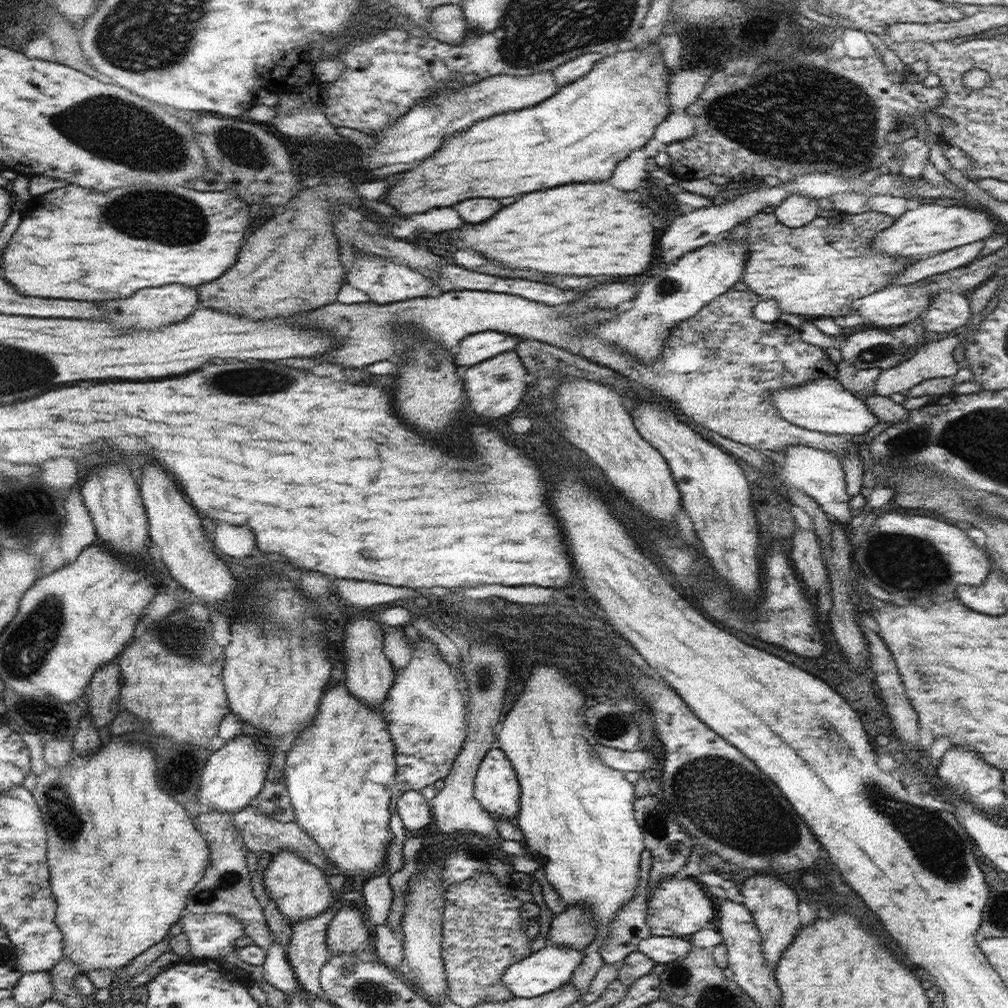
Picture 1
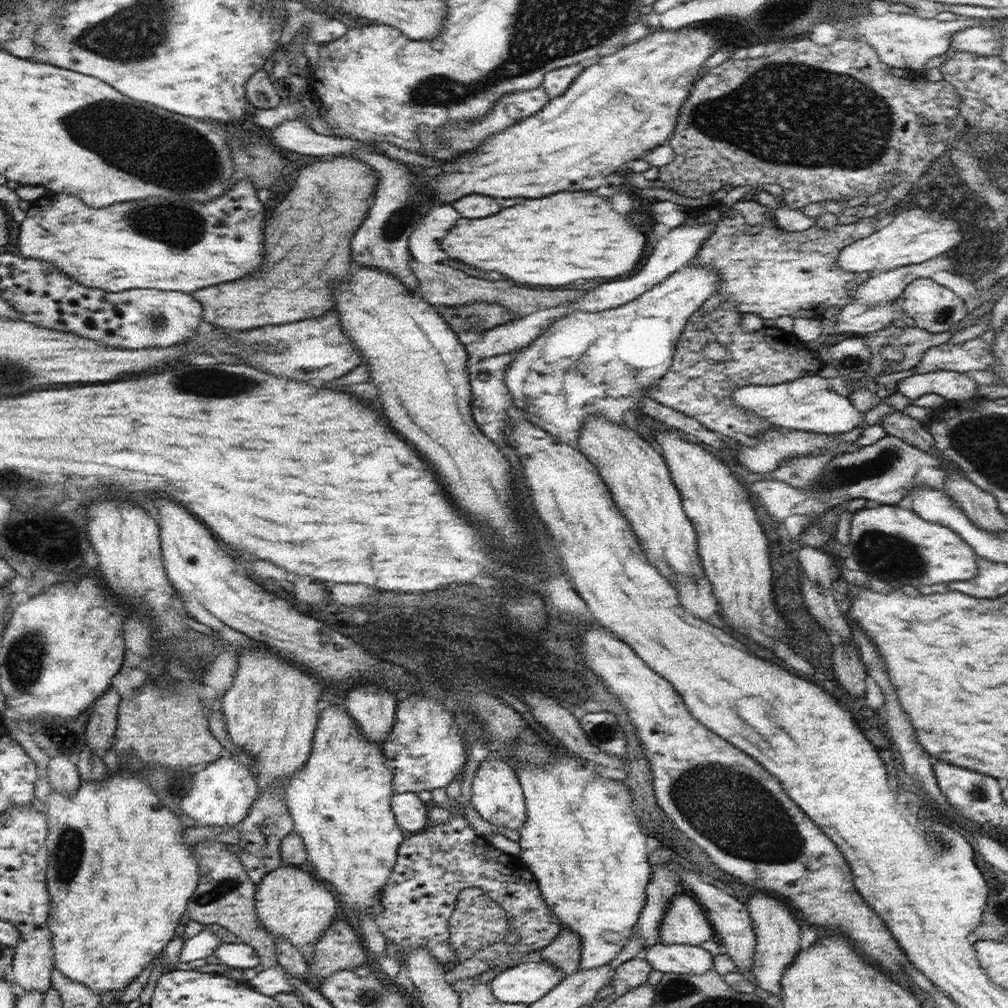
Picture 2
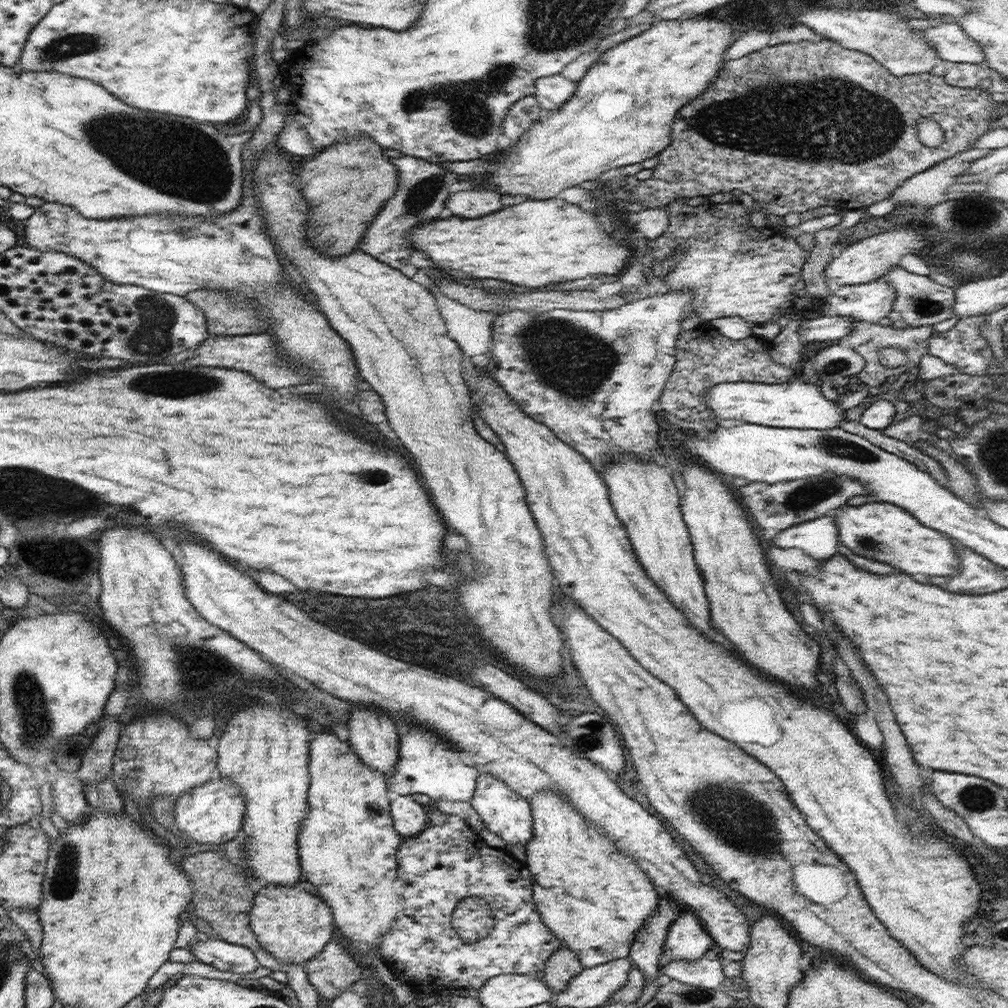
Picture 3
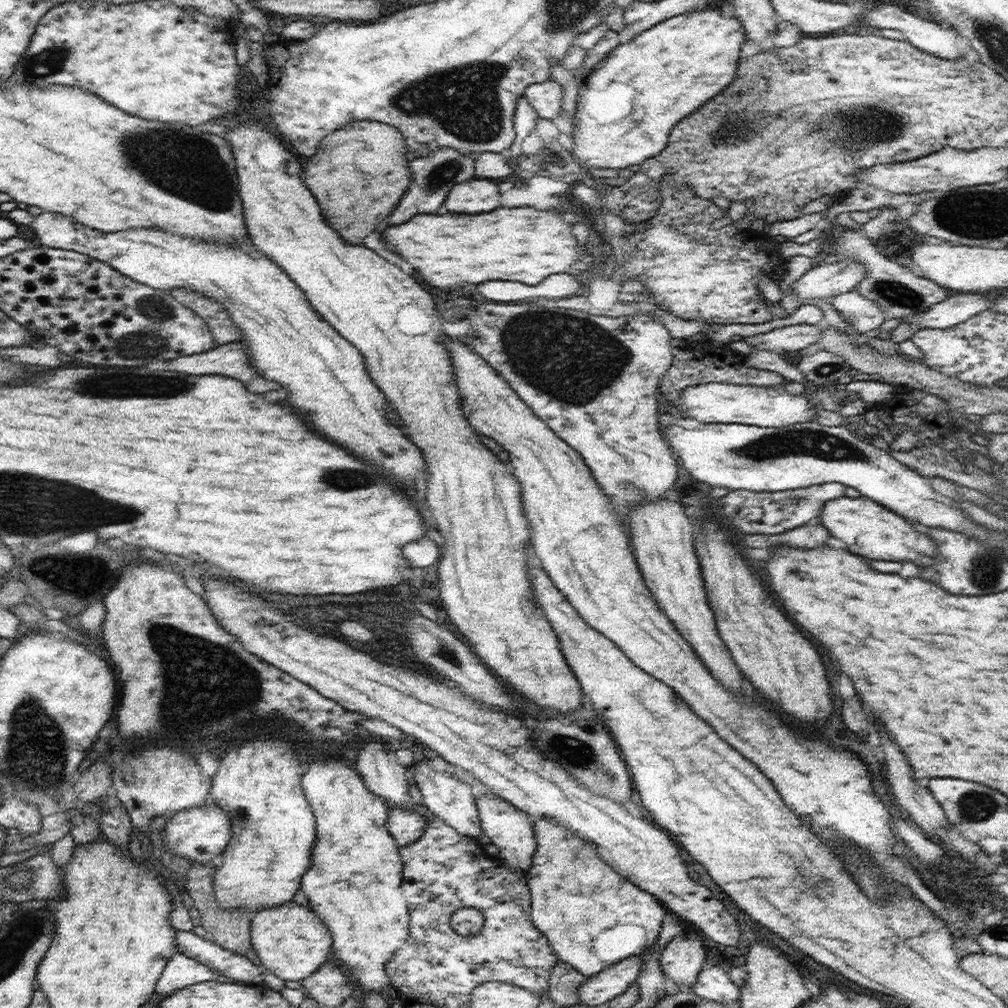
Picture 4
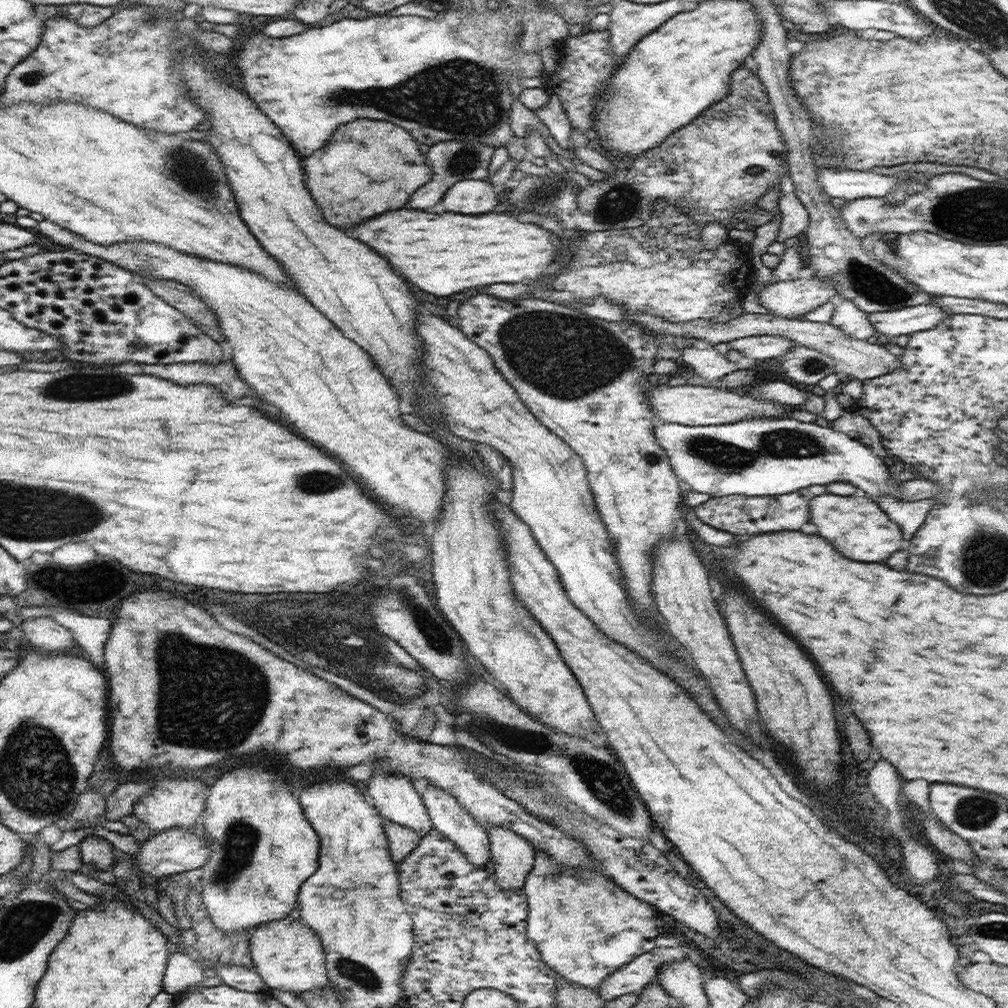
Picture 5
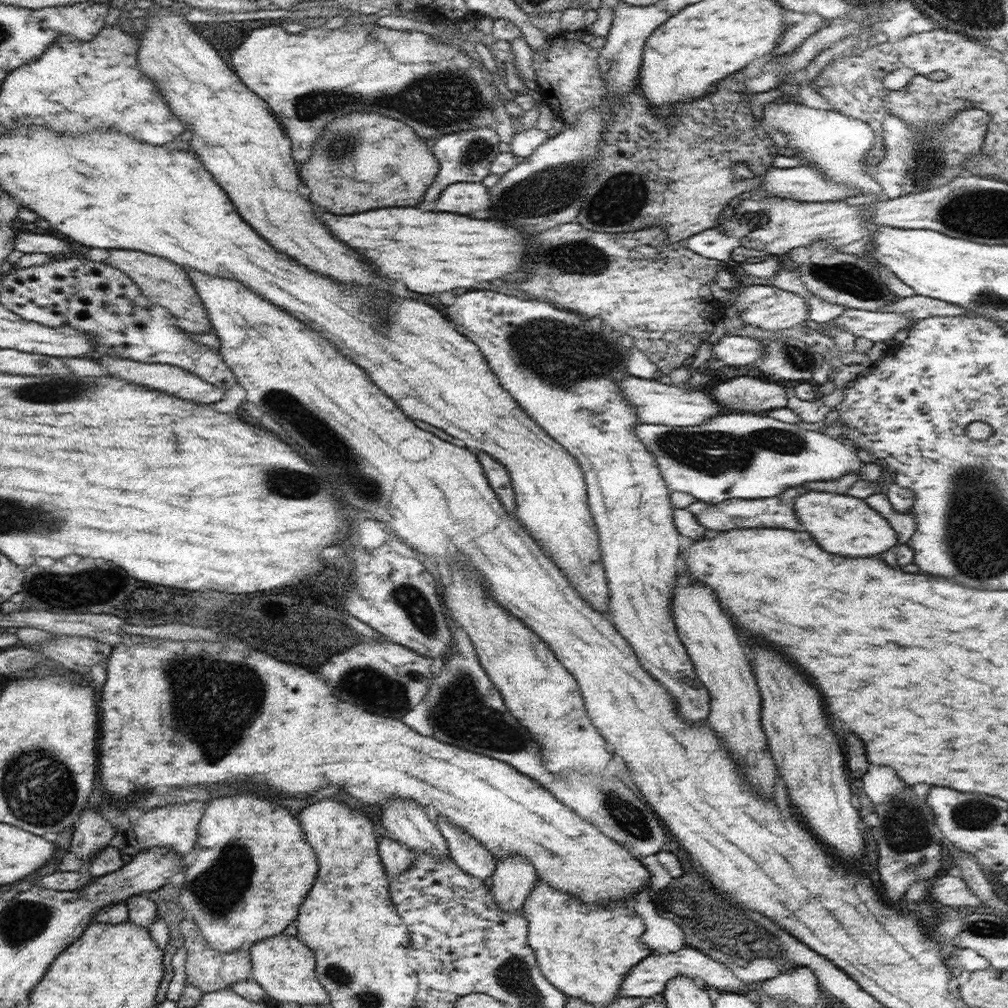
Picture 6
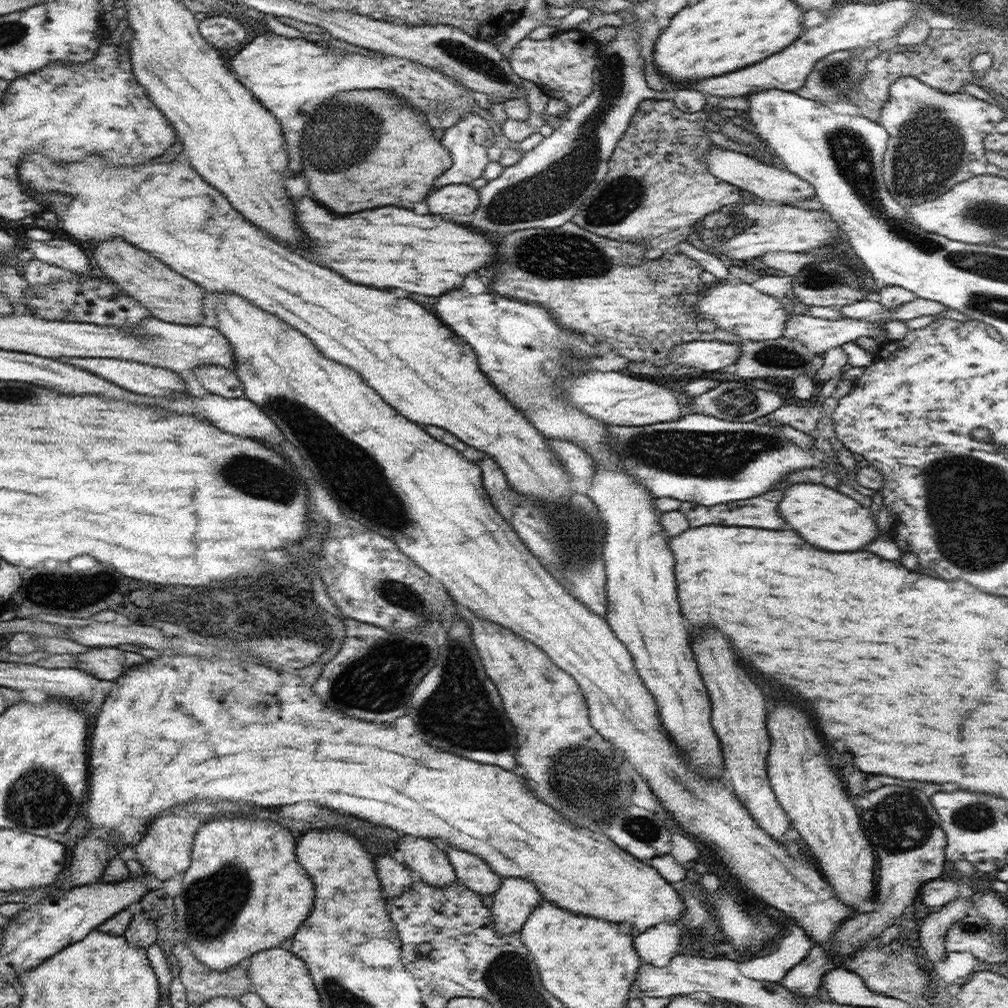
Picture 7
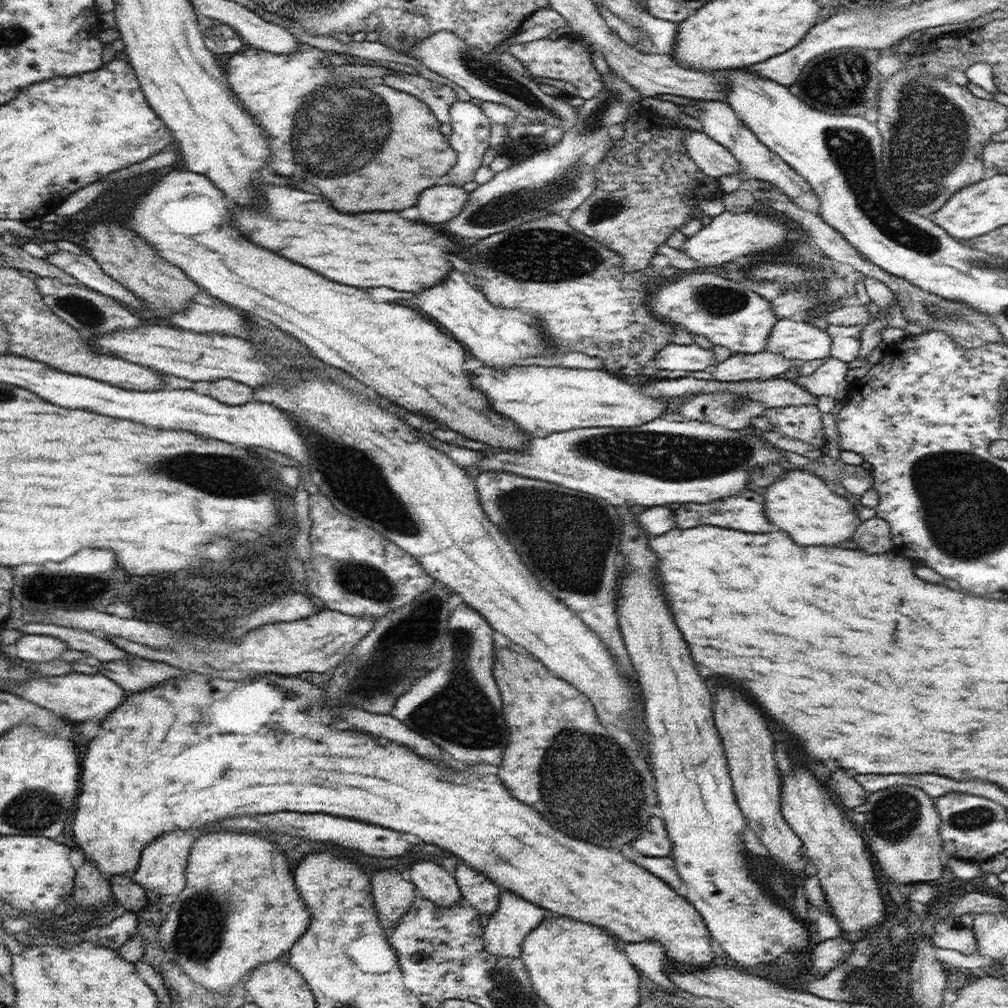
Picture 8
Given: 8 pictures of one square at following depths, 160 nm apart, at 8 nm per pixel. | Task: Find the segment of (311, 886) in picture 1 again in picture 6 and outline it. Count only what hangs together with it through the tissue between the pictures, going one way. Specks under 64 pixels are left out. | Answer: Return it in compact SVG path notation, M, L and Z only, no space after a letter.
M280 933L263 938L248 946L251 956L251 976L266 991L268 998L277 1005L283 1002L302 1004L325 1004L329 1002L327 990L316 974L316 959L299 938Z

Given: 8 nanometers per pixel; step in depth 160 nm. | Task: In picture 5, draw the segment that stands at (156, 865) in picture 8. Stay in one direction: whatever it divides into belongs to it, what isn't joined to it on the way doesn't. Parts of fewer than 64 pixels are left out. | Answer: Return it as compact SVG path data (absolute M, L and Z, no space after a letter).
M152 774L152 781L157 784L134 805L133 815L151 830L150 836L160 833L167 828L181 826L191 830L195 828L196 820L205 809L204 793L209 789L202 779L164 779Z

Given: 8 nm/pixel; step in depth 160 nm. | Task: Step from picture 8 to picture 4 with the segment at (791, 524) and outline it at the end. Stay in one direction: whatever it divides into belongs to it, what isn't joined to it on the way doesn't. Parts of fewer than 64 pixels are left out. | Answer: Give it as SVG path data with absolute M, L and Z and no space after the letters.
M846 495L826 502L822 508L822 524L834 538L840 538L854 554L872 558L872 560L910 560L920 566L932 566L934 554L938 555L936 543L925 531L920 531L913 523L888 507L880 506L878 502L867 496L858 495L850 498Z

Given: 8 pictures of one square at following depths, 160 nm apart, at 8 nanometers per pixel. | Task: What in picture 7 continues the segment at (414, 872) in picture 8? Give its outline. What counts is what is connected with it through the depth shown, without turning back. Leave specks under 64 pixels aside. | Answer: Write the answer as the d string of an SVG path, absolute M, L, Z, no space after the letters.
M404 836L398 844L398 856L424 882L436 888L450 886L457 881L454 867L446 853L431 840L432 838L421 836L408 840Z

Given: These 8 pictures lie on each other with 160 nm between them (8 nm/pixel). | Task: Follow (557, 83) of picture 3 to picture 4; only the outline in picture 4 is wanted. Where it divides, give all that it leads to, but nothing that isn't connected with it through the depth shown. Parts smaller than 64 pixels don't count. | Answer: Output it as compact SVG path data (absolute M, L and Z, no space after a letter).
M552 78L528 86L523 97L536 110L537 115L547 121L551 122L553 118L563 112L563 88L560 84L556 84Z

